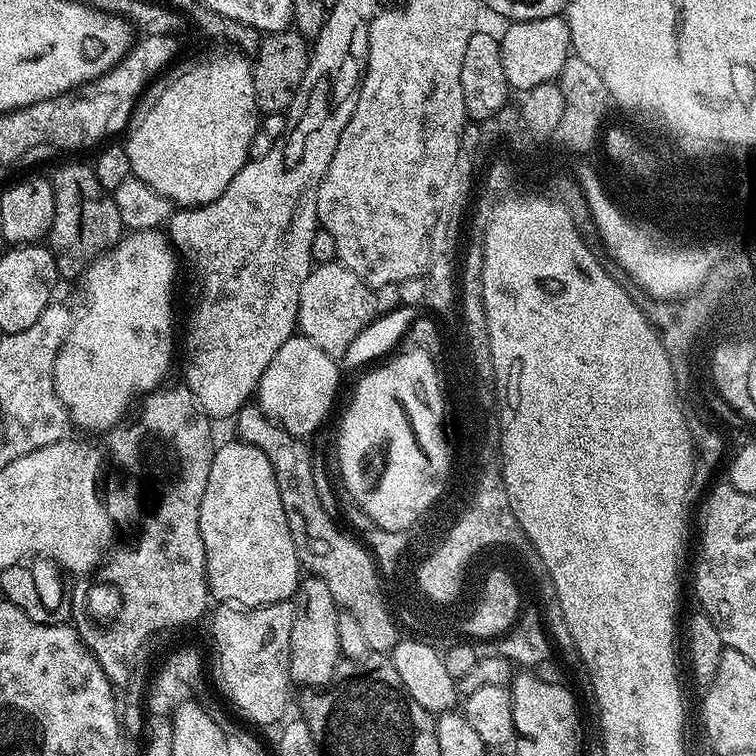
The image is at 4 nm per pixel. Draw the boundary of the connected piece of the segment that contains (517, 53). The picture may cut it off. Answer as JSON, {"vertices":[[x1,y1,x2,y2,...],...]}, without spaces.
{"vertices":[[563,15,538,18,536,21,509,23,504,36,499,37,502,50,502,70,506,70,509,89,529,92,534,86,553,83,566,66,573,51,570,26]]}

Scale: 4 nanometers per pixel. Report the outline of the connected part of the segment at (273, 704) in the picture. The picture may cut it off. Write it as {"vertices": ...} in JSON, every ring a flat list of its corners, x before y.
{"vertices":[[293,601,263,604,261,608,220,606,214,612,211,613,212,644,216,647,216,668,220,671,220,688,225,698,256,724,283,721,290,689,290,630,296,617]]}

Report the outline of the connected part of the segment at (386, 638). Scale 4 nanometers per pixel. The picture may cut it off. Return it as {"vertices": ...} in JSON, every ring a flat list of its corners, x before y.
{"vertices":[[246,406,234,417,235,435,250,446,258,446,274,466,274,478,278,482,278,494,282,498,282,510,286,514,286,526,290,526,292,541,301,565,311,575,322,578,330,586,337,605,343,611,358,618,369,649,376,654,391,653,398,639,398,624,394,619,385,593,382,591,381,575,372,553,358,539,351,540,336,529,326,505,320,501,316,489,316,468,312,465,312,452,301,437,290,434,276,421,271,420,258,406]]}

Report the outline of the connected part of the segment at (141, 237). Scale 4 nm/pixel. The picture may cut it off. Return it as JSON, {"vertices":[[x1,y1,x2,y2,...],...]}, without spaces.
{"vertices":[[153,230,129,231,109,252,97,256,88,265,88,285,84,288,88,295,88,309,78,316,72,331,64,339,54,366,56,393,75,427,77,424,88,432,107,433,125,419,137,398,157,391,167,381,164,379,172,368,172,355,178,352,178,324,176,328,176,320,172,317,176,264,178,257,167,235,163,231]]}

